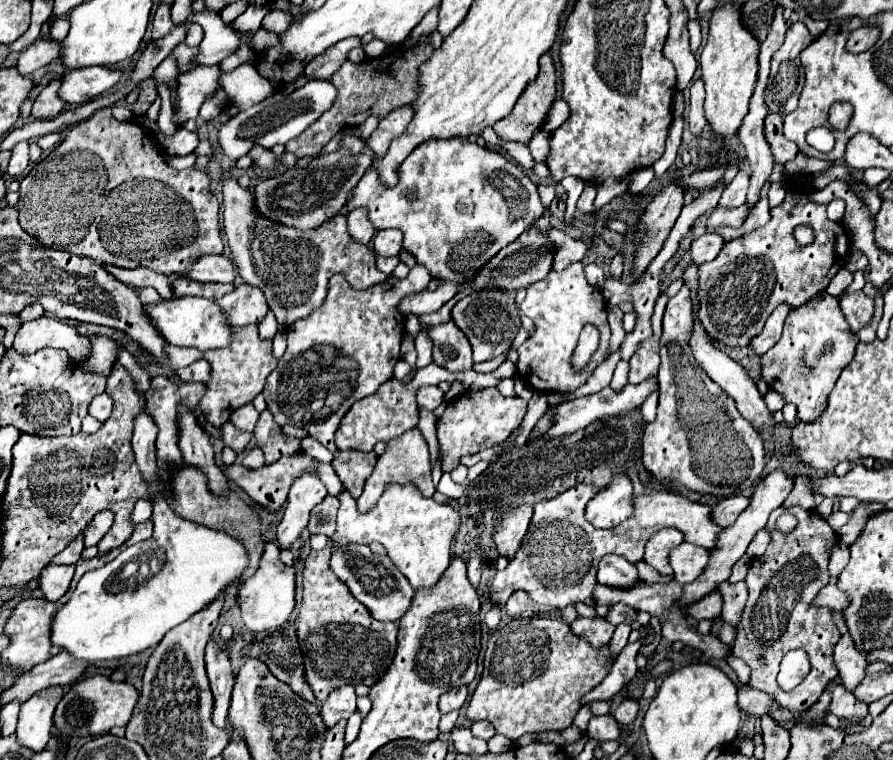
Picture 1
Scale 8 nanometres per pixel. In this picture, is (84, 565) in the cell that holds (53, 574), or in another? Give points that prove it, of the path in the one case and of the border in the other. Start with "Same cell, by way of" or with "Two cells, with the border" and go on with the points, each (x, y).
Two cells, with the border (68, 592), (72, 583), (72, 578), (74, 577), (76, 564)

